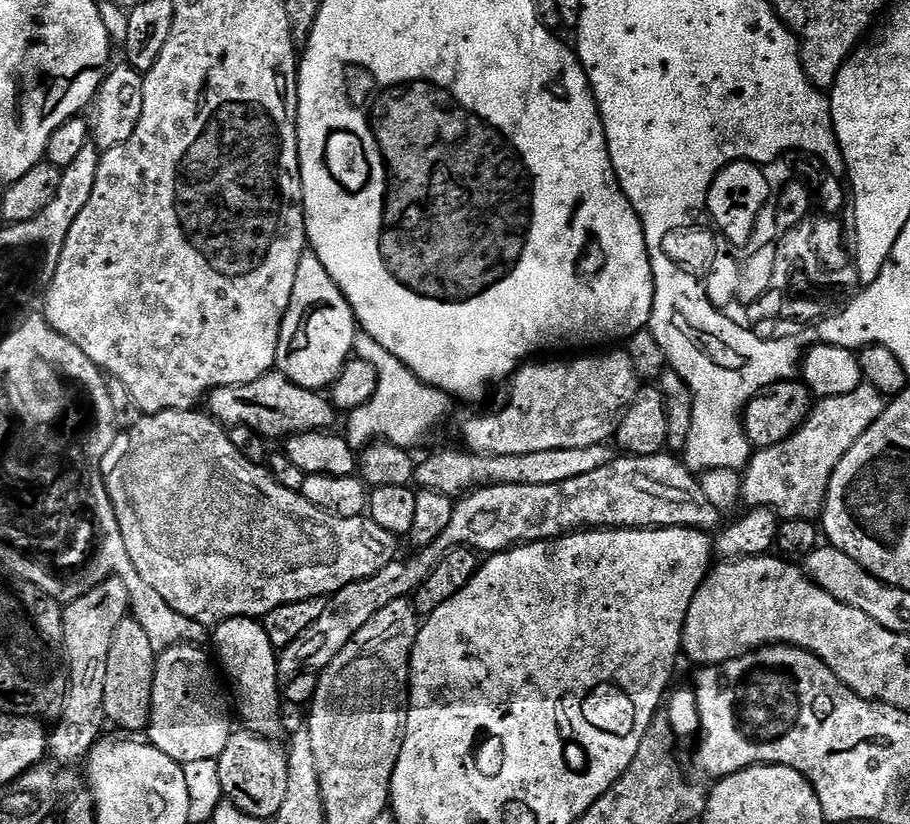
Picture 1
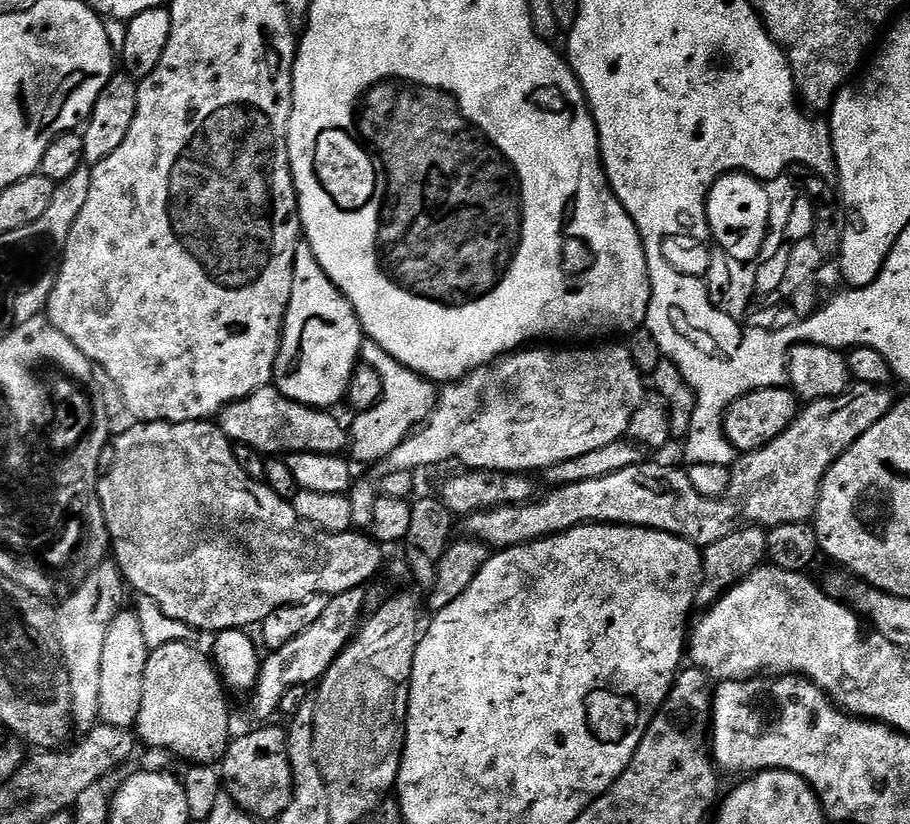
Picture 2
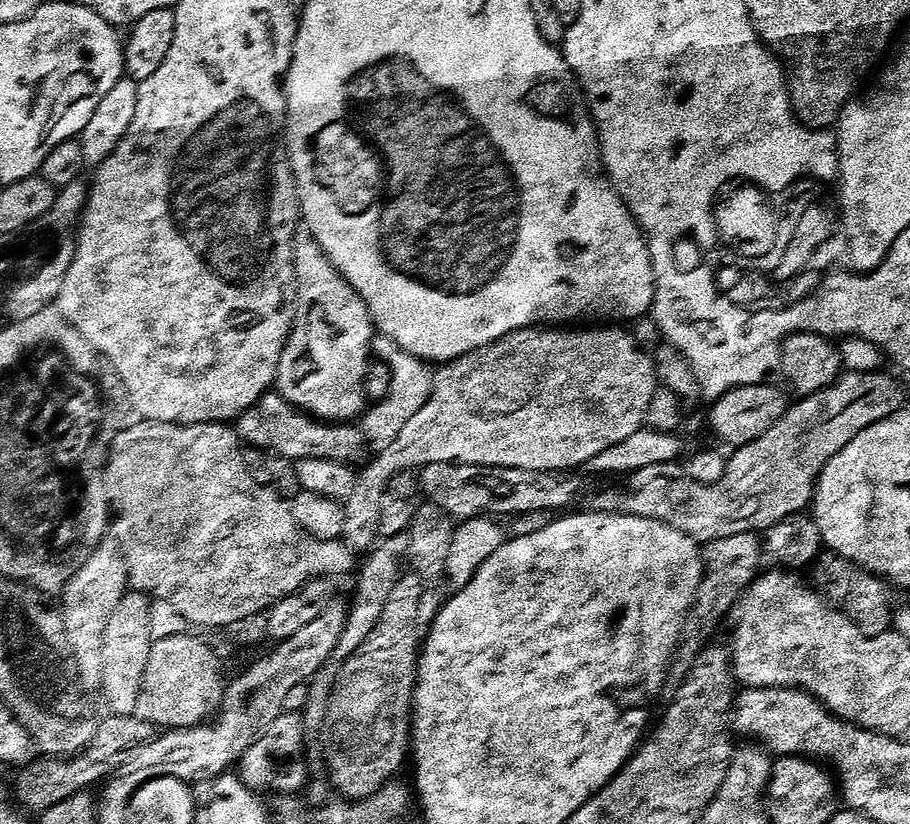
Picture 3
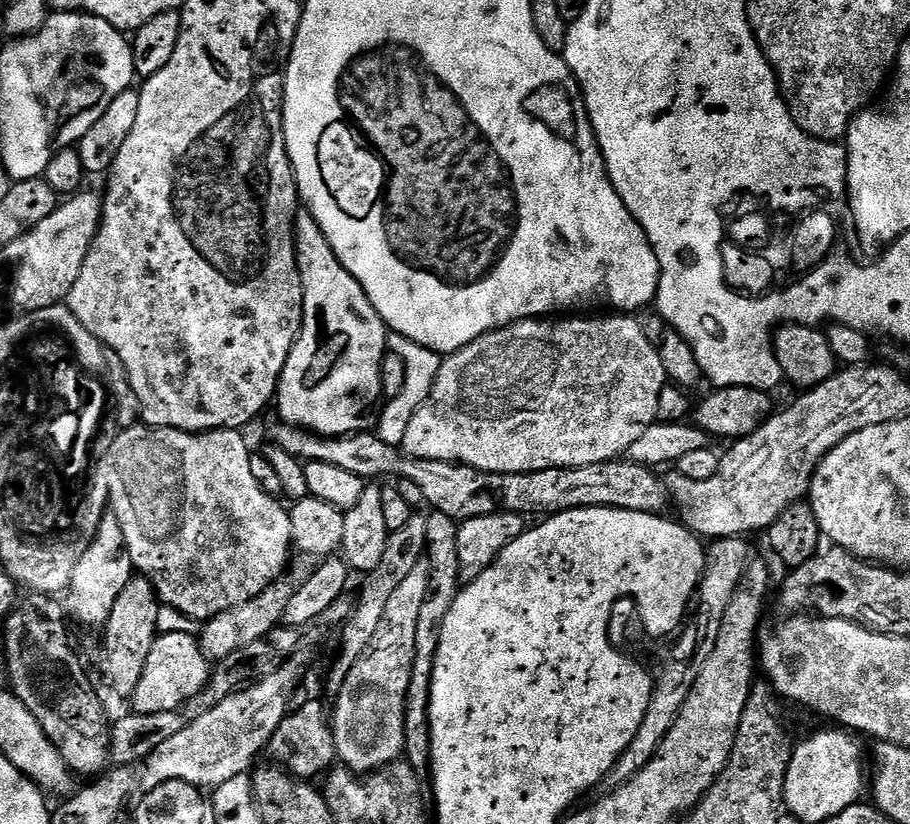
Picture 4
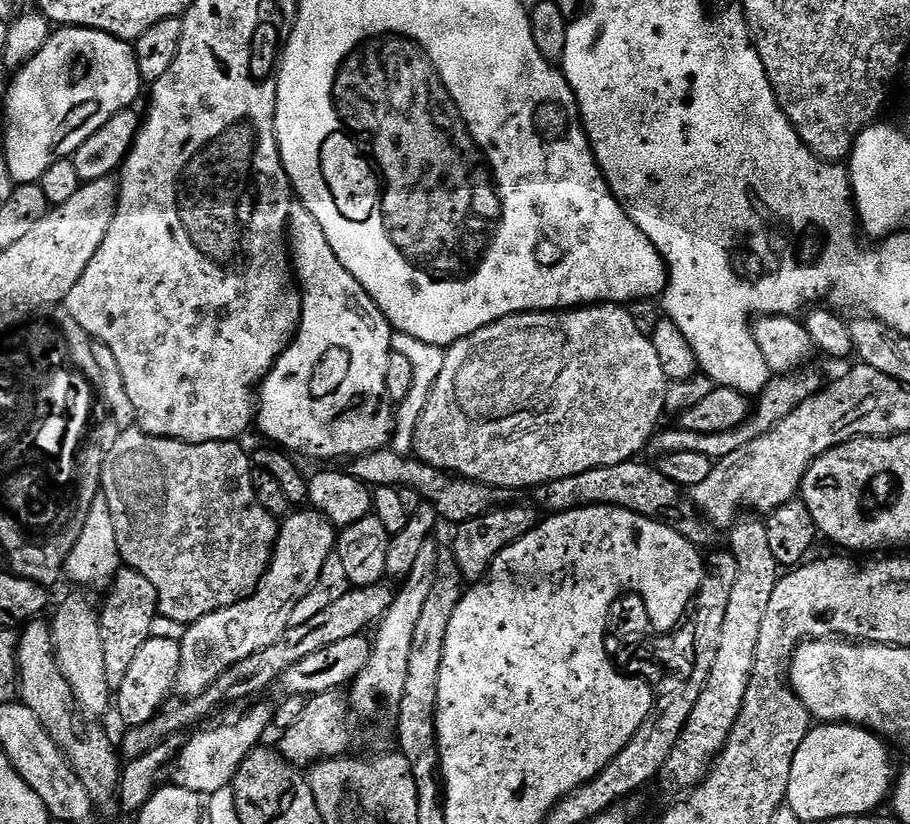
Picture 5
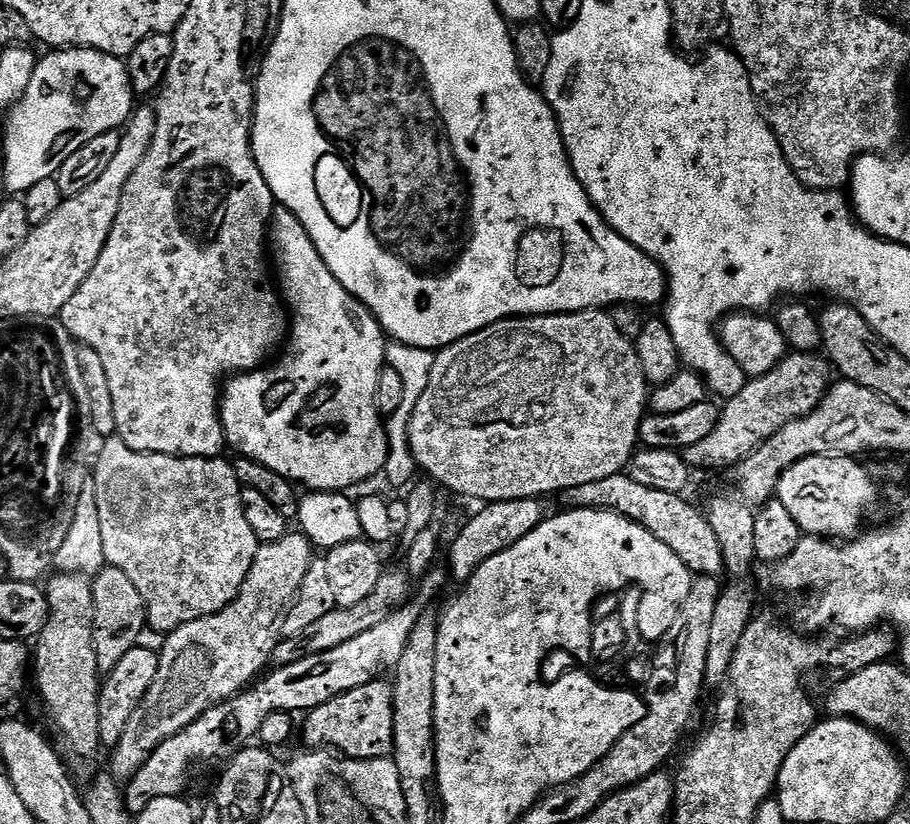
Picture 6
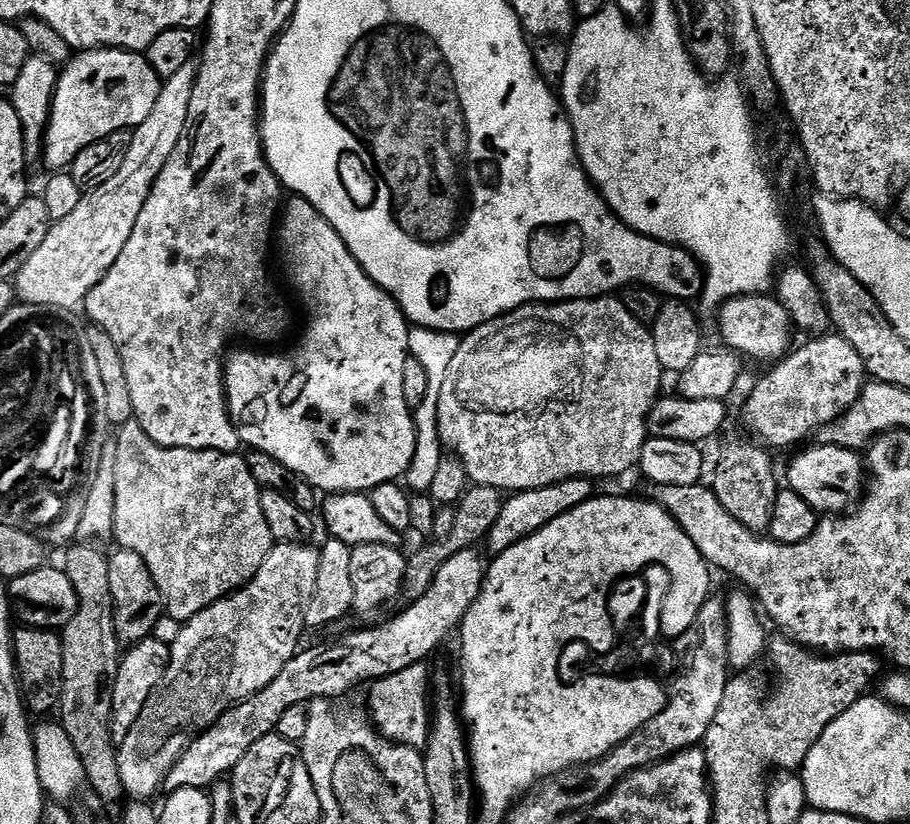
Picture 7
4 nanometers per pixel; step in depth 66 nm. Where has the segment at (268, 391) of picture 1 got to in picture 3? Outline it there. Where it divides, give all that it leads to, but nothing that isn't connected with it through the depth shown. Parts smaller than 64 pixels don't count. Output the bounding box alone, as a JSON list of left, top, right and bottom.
[238,390,366,466]

